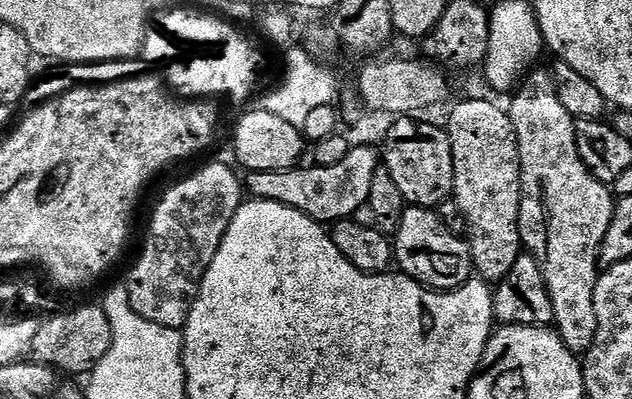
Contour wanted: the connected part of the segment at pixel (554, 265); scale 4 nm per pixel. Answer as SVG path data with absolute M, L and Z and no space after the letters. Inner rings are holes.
M533 70L524 77L511 97L512 105L507 105L506 111L512 120L518 142L520 198L540 200L542 216L546 224L548 272L544 275L544 281L548 287L548 297L554 306L554 328L569 350L583 354L596 341L598 314L594 314L594 290L600 264L600 243L602 238L606 238L606 230L610 230L610 218L614 214L616 205L611 187L598 182L598 178L590 174L586 162L582 162L578 154L576 121L570 114L566 114L566 106L558 102L551 71L540 71Z

